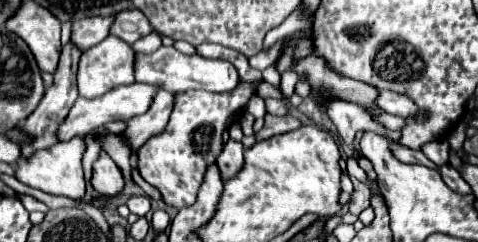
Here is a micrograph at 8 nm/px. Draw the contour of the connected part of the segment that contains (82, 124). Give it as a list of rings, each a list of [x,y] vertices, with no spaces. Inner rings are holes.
[[[129,84],[129,86],[119,86],[119,88],[103,94],[101,98],[95,98],[95,100],[77,98],[77,102],[73,104],[69,116],[59,124],[55,136],[57,136],[59,142],[65,142],[65,140],[71,140],[73,136],[89,134],[95,128],[103,126],[105,122],[111,122],[111,120],[127,120],[127,118],[131,118],[135,114],[143,114],[143,112],[147,112],[147,106],[151,104],[151,98],[157,94],[157,90],[159,88],[149,86],[149,84]]]

